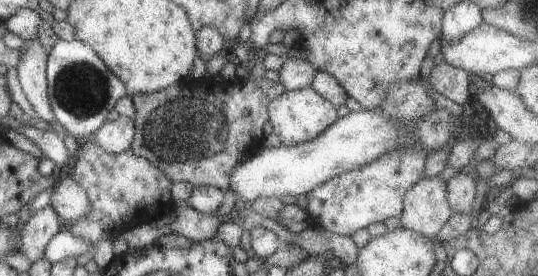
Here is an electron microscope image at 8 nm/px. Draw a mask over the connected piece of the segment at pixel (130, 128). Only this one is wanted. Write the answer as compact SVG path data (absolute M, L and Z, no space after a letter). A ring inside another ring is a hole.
M118 116L116 120L104 122L89 138L77 139L80 143L95 141L108 153L118 153L130 148L134 135L134 120Z

